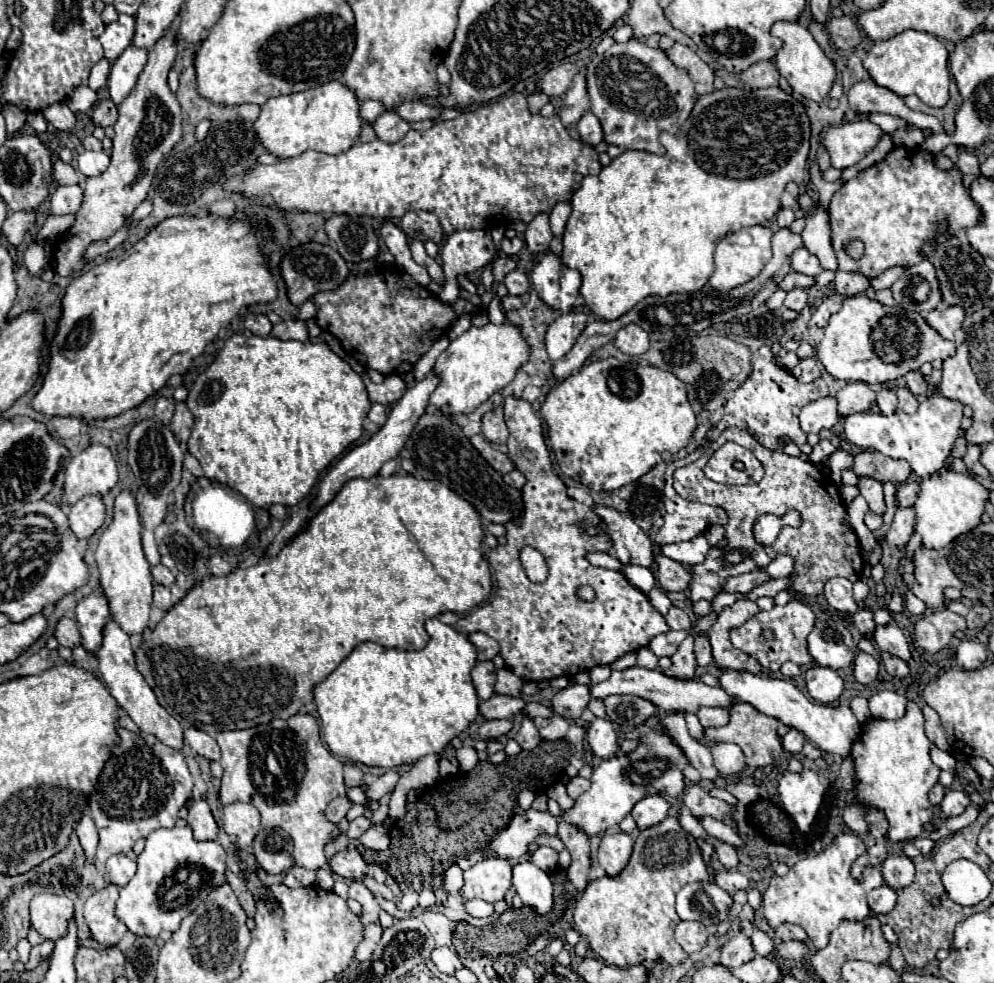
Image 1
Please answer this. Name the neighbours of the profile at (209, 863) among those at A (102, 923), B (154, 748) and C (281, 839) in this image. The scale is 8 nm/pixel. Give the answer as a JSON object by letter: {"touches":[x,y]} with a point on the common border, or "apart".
{"A":{"touches":[115,911]},"B":{"touches":[158,828]},"C":"apart"}

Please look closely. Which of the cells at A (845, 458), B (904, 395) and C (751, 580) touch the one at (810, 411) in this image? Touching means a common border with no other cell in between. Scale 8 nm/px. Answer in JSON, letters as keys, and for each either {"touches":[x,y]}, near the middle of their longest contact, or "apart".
{"A":"apart","B":"apart","C":"apart"}

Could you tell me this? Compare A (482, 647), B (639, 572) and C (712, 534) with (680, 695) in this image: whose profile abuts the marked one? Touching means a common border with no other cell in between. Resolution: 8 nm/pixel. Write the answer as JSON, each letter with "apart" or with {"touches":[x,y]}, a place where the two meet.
{"A":"apart","B":"apart","C":"apart"}

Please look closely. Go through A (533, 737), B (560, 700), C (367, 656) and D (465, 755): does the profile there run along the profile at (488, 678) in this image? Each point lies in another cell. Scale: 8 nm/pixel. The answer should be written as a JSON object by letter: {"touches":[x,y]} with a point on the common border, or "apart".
{"A":"apart","B":"apart","C":{"touches":[472,682]},"D":"apart"}

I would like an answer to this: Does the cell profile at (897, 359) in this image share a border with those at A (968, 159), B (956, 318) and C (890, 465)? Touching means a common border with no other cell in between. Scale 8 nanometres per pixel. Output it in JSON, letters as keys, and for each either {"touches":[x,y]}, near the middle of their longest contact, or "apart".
{"A":"apart","B":{"touches":[935,331]},"C":"apart"}

